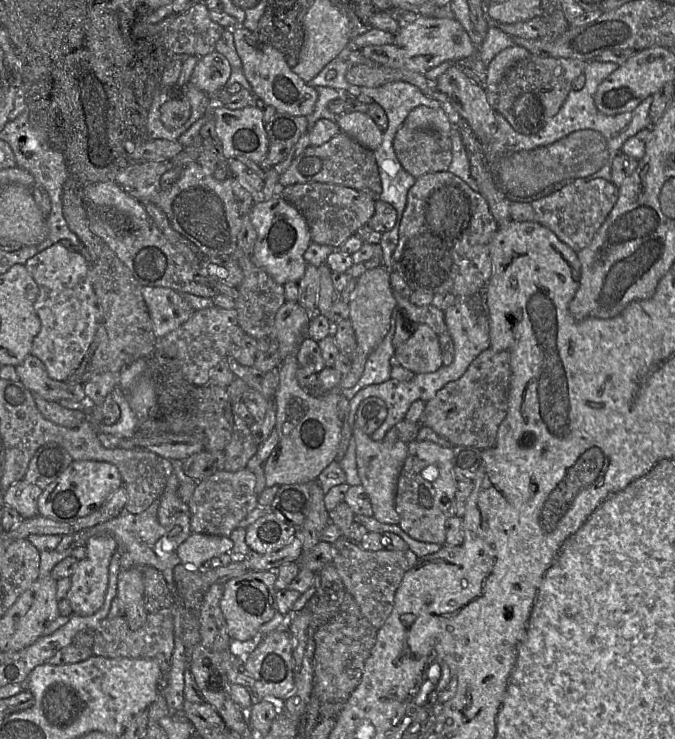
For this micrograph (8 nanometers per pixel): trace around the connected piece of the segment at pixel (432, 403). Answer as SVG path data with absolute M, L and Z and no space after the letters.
M491 347L485 349L459 379L447 383L425 403L422 424L454 446L472 446L480 450L493 447L499 425L507 414L510 377L509 352Z

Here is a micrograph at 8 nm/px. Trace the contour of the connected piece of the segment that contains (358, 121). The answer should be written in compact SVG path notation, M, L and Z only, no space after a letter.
M344 113L338 116L337 124L340 132L371 151L375 151L382 143L383 131L367 113Z

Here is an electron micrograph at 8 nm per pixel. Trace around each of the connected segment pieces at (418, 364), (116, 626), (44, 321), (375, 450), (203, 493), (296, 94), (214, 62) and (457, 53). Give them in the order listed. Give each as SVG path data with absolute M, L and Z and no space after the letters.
M418 324L413 334L395 349L395 364L414 374L431 373L442 365L438 335L426 324Z
M170 610L157 613L147 613L144 625L138 630L131 630L125 617L115 617L102 620L95 630L92 646L94 656L104 658L137 658L151 659L157 662L163 674L163 680L171 668L171 658L174 651L174 624Z
M57 243L28 259L25 266L39 289L35 311L41 321L41 330L34 338L31 354L44 363L52 379L66 381L84 360L101 320L97 296L89 280L87 261L81 253L66 249Z
M353 425L352 436L356 442L357 471L373 510L373 517L385 524L399 525L400 517L395 509L397 483L407 457L407 443L374 441L369 435Z
M247 467L235 472L218 471L199 481L187 503L190 509L192 533L230 537L240 521L258 507L255 485L256 477Z
M242 25L232 29L232 34L236 52L242 63L241 69L257 100L272 106L278 113L292 116L306 117L313 112L318 98L316 88L305 83L293 72L280 51L271 45L259 42L255 34Z
M214 51L198 59L189 83L206 95L225 88L231 75L229 61Z
M417 16L401 24L390 44L366 46L361 49L364 57L382 66L426 73L429 69L447 61L465 60L478 55L478 47L472 42L462 24L454 18Z

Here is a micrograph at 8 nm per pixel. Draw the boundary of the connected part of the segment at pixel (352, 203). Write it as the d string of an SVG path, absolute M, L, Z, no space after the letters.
M294 184L279 189L278 194L305 219L312 242L333 248L339 248L361 227L366 226L375 211L376 201L369 195L335 184Z

